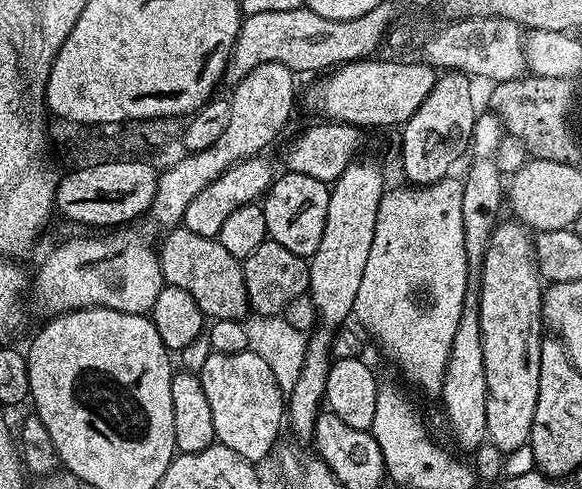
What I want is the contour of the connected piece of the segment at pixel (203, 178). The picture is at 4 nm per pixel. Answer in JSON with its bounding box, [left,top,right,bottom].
[148,62,295,228]

